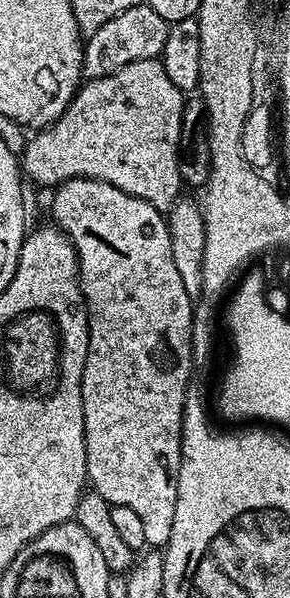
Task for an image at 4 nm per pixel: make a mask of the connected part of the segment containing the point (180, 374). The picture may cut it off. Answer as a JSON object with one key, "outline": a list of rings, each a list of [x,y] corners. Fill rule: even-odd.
{"outline":[[[72,177],[69,181],[56,186],[53,197],[53,217],[56,228],[68,237],[77,253],[77,268],[81,282],[83,306],[89,312],[89,346],[83,349],[81,367],[81,398],[83,399],[83,427],[85,428],[85,454],[87,467],[85,476],[92,492],[103,495],[110,506],[131,507],[139,519],[143,519],[143,531],[147,534],[146,546],[164,547],[171,539],[171,527],[175,523],[175,503],[177,502],[177,476],[181,466],[181,424],[185,414],[185,396],[189,390],[189,376],[193,374],[193,306],[194,298],[187,295],[183,287],[183,278],[175,267],[171,255],[171,235],[166,214],[160,209],[151,207],[135,195],[119,191],[106,181],[96,181],[90,177]]]}

